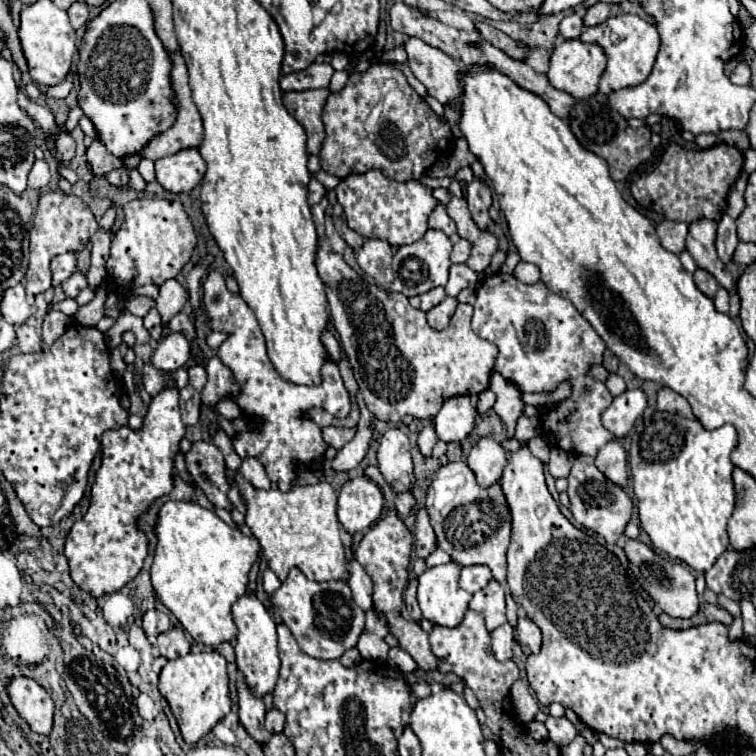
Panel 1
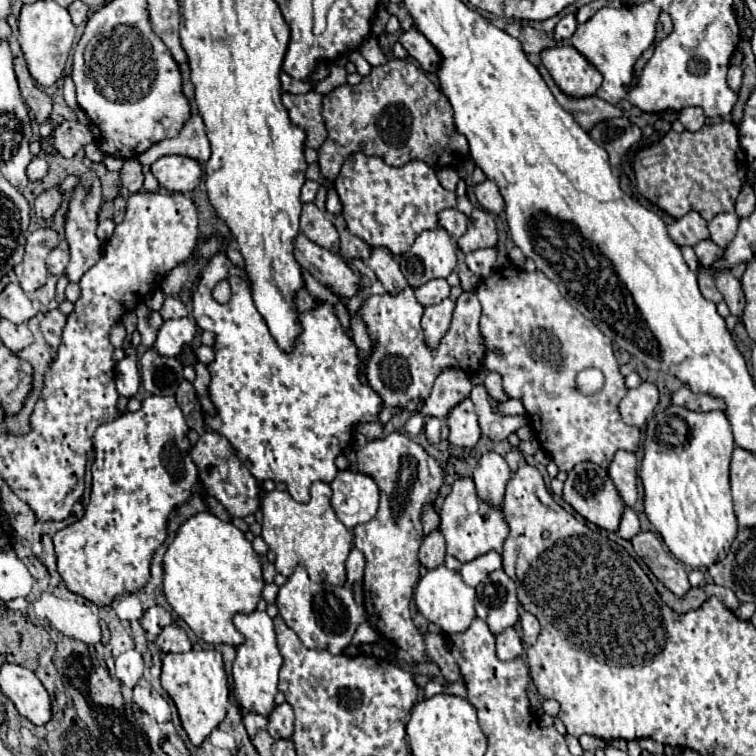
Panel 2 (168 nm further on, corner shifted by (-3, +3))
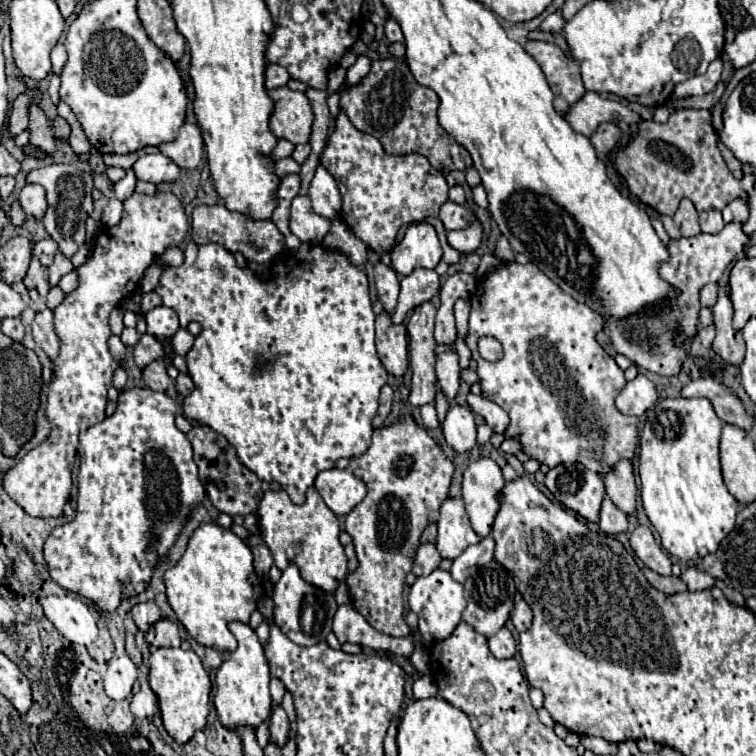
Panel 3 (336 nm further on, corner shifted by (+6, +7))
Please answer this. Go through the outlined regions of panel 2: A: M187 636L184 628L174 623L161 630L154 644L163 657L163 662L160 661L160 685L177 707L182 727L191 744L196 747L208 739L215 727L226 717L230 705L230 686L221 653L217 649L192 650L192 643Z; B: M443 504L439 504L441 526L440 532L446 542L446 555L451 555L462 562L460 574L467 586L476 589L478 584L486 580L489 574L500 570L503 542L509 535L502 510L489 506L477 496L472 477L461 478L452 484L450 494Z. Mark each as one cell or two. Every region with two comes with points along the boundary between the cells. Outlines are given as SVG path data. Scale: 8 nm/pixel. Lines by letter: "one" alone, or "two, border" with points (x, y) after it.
A: two, border (191, 650), (185, 652), (164, 652), (162, 654)
B: two, border (499, 553), (489, 550), (462, 563)

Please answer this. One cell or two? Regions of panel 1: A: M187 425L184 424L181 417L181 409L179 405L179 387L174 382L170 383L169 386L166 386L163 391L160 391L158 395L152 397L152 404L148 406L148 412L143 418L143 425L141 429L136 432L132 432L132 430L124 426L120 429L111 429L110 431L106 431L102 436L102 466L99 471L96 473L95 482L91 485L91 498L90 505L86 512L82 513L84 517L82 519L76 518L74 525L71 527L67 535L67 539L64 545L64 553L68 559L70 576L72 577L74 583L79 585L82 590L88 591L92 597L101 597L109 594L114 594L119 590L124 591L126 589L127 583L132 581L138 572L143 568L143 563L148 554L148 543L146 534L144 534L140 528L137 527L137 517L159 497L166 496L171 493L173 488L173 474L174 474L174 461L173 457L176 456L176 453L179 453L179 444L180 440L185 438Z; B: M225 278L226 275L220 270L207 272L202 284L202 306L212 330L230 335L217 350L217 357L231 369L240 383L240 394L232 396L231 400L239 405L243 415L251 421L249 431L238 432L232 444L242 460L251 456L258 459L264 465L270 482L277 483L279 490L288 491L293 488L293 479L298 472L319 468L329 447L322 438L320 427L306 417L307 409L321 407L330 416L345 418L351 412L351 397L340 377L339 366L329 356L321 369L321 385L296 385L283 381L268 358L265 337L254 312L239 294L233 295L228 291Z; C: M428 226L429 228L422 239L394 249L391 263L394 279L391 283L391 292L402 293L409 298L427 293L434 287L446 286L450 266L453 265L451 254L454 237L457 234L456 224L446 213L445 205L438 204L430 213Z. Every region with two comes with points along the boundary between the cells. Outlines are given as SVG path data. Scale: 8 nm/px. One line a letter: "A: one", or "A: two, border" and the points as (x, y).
A: one
B: one
C: two, border (428, 228), (442, 230), (453, 239)

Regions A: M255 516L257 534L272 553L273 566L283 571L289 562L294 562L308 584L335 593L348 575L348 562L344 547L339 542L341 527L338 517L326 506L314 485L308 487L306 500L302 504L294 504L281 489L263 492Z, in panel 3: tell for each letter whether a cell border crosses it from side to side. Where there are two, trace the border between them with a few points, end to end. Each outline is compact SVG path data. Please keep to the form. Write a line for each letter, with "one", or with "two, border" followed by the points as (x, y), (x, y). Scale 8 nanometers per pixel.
A: one

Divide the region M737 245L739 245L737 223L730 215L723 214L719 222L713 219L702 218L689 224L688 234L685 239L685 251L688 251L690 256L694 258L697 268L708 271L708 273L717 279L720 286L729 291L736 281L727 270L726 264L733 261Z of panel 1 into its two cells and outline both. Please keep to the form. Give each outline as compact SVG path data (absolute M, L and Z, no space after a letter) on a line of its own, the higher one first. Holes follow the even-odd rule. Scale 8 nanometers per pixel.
M723 214L718 222L715 246L717 255L724 264L733 261L737 245L739 245L739 239L736 220L730 215Z
M702 218L690 223L685 239L685 251L694 258L697 268L708 271L720 286L730 291L736 281L717 255L717 228L718 222L713 219Z

